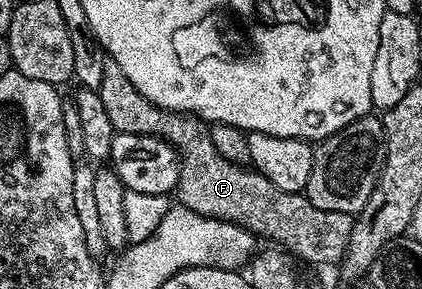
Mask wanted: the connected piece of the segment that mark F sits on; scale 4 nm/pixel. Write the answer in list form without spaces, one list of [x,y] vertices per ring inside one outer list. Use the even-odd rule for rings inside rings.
[[[113,60],[105,63],[105,79],[101,79],[98,91],[116,133],[160,137],[175,148],[179,155],[179,182],[175,185],[175,193],[180,206],[197,215],[229,221],[247,229],[256,238],[268,237],[271,240],[268,242],[282,247],[292,258],[300,257],[311,265],[335,267],[343,260],[355,222],[352,214],[321,211],[321,207],[313,207],[303,193],[281,191],[281,187],[273,187],[273,183],[256,169],[229,163],[229,159],[223,158],[217,147],[213,147],[208,122],[192,113],[174,113],[157,107],[125,79],[125,71]]]

